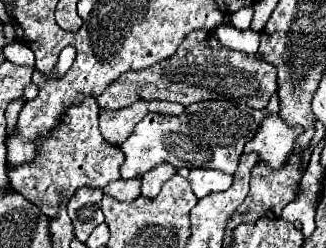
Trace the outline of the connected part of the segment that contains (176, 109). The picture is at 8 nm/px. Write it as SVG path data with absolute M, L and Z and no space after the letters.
M139 100L127 108L121 108L121 110L99 112L99 130L109 144L119 146L119 144L123 144L123 140L127 140L127 136L133 132L137 122L141 122L147 114L155 112L155 114L177 116L183 110L185 108L175 102L155 102L155 100L143 102L143 100Z

